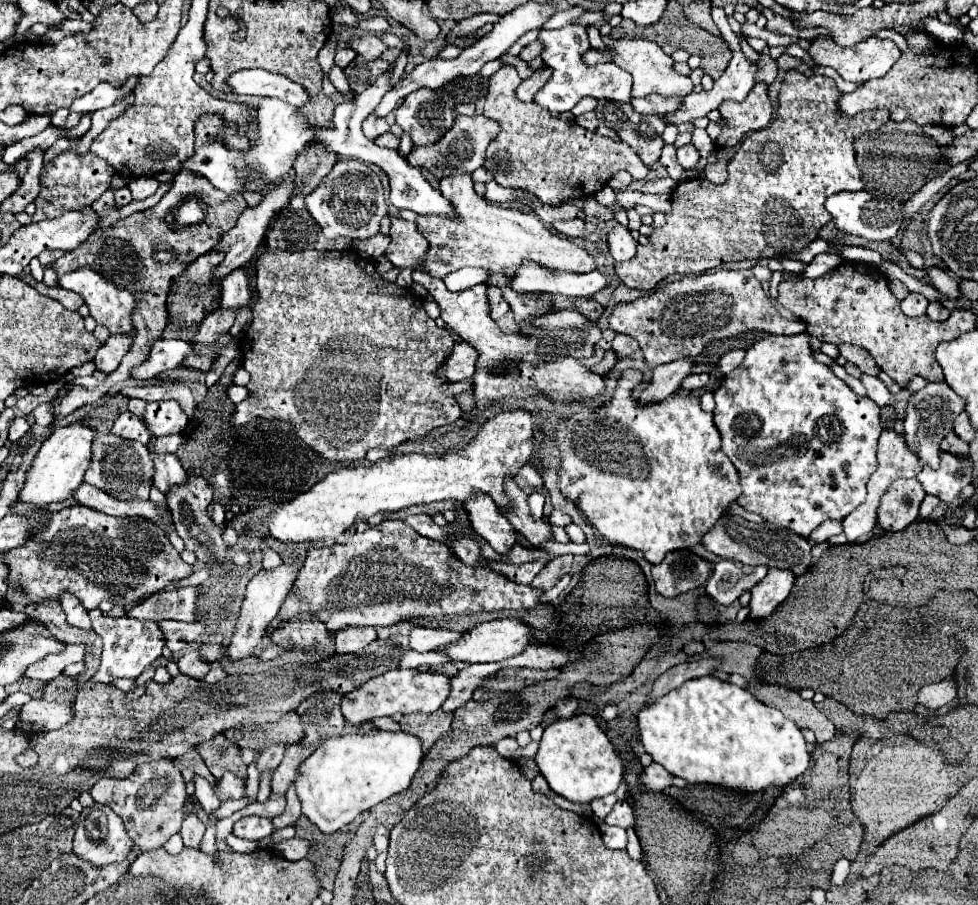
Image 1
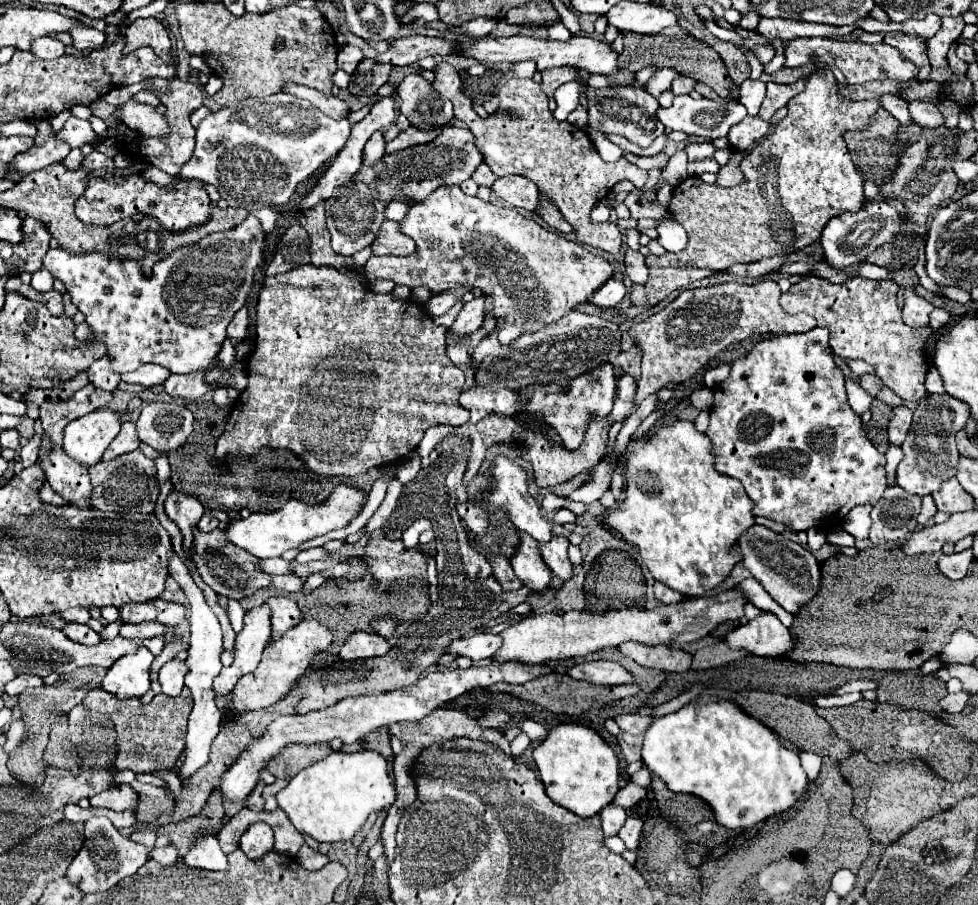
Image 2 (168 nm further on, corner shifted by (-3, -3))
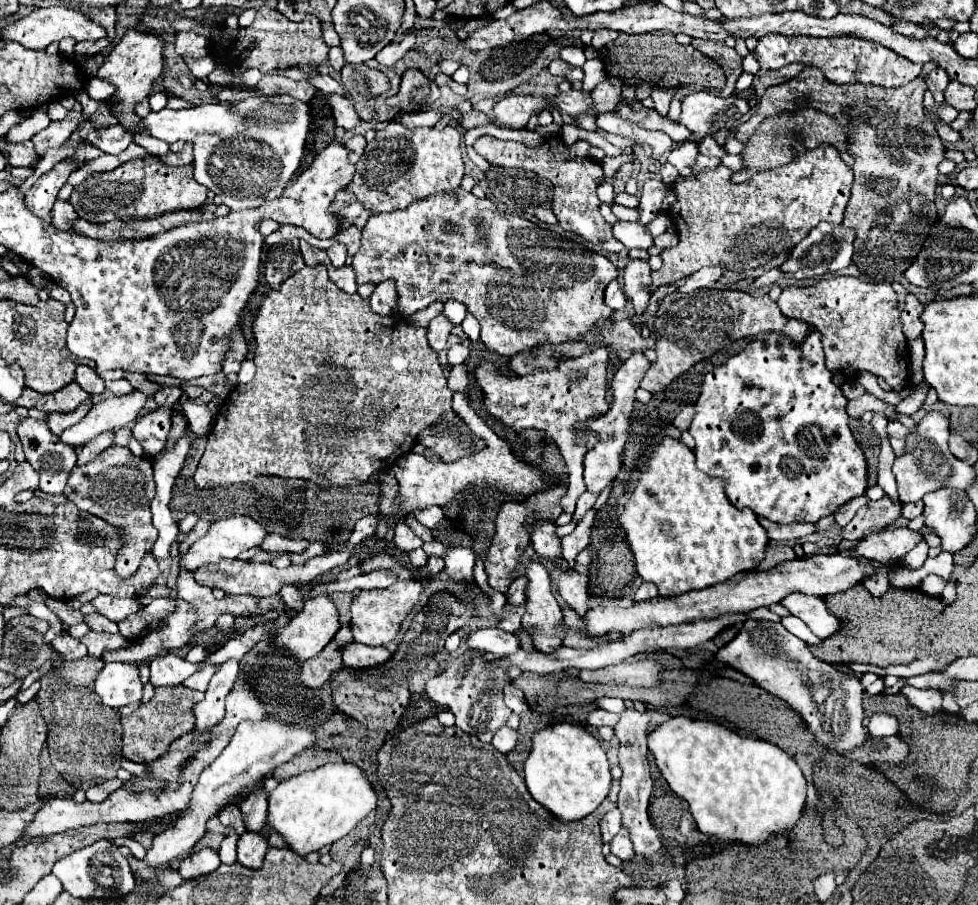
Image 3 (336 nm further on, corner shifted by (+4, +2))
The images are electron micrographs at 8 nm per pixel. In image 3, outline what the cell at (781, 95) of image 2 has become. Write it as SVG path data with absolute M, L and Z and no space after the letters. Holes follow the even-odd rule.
M934 63L924 65L922 75L912 83L886 89L862 83L836 85L830 83L820 69L804 67L798 77L766 89L756 115L736 129L736 139L746 145L748 137L764 119L798 111L796 97L806 97L808 107L832 115L844 127L848 153L854 159L850 167L854 183L842 225L856 231L852 263L874 281L892 281L904 275L928 239L932 225L938 221L934 191L938 183L938 163L944 159L946 149L936 135L934 123L924 123L926 115L922 113L924 77L932 69L936 69Z

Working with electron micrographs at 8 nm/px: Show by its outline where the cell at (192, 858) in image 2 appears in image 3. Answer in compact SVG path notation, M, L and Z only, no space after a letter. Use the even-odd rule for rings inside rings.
M202 849L198 853L192 853L180 863L180 875L182 879L196 879L212 873L218 865L220 865L218 853L212 849Z

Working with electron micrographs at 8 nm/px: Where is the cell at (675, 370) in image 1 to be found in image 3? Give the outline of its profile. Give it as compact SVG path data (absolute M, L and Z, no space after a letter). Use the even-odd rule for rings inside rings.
M586 491L586 493L580 495L580 499L576 503L576 511L574 511L574 523L580 523L582 521L582 517L586 515L588 509L592 509L592 505L594 505L596 499L598 499L598 495L594 495L590 491Z

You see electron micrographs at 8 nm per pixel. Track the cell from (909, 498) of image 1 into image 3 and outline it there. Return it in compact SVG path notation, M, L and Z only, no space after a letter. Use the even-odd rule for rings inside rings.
M890 497L870 501L868 505L858 509L854 519L846 527L842 527L840 537L844 541L858 541L868 529L886 529L900 517L900 509L902 505L894 505Z

